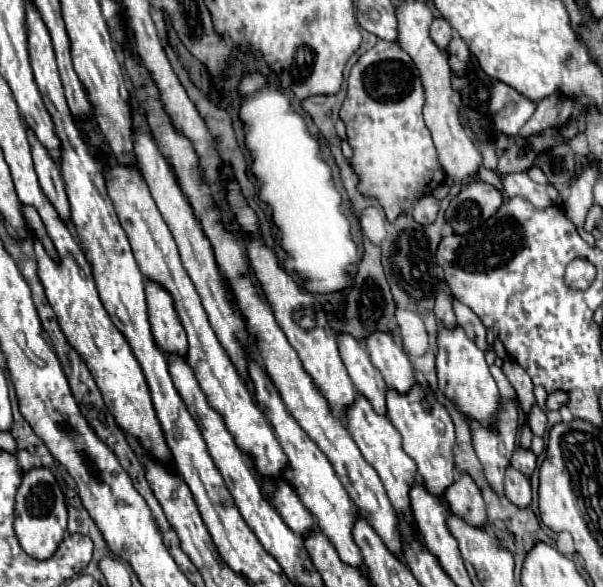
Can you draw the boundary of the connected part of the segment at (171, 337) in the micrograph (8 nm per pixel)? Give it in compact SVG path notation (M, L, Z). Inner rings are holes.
M148 278L144 280L144 292L146 292L152 334L158 348L162 348L164 354L184 356L188 342L186 342L184 326L178 320L172 294Z

